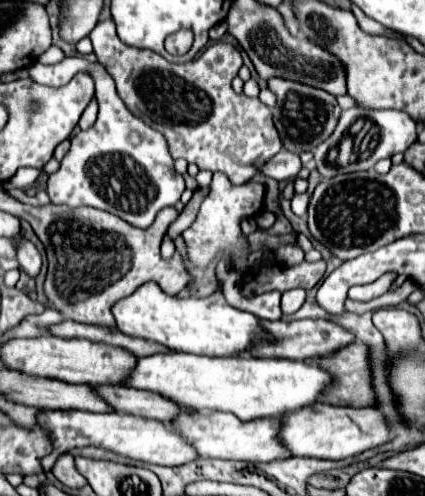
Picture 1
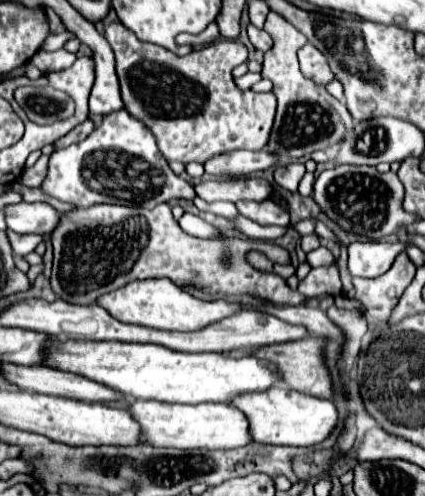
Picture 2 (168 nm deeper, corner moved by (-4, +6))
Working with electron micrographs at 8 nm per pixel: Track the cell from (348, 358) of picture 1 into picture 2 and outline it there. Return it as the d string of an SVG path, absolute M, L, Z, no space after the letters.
M300 338L298 342L282 342L282 346L260 346L254 350L234 350L226 354L234 354L234 358L240 358L242 354L256 354L256 358L266 358L266 362L274 362L274 366L282 370L282 382L288 384L288 388L316 398L330 398L332 380L328 368L322 362L322 346L324 342L320 338Z

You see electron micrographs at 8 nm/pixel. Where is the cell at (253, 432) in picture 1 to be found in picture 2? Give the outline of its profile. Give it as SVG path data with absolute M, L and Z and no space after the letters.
M134 400L128 406L130 416L140 424L142 436L140 442L152 446L168 448L238 448L250 444L248 420L234 406L224 402L200 402L200 404L182 404L182 402L158 402L158 400Z

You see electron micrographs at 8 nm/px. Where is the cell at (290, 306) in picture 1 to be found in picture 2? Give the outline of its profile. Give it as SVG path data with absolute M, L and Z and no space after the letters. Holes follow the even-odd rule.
M96 204L84 210L72 210L62 216L52 232L54 266L52 290L72 304L94 304L106 292L112 292L132 280L142 278L168 278L176 286L194 286L220 296L256 296L272 304L300 304L304 296L292 292L288 284L276 274L262 274L246 262L250 250L264 254L278 254L288 262L288 252L274 242L242 240L242 238L196 238L188 236L172 216L168 204L158 204L154 210L134 206ZM230 254L230 266L222 262Z

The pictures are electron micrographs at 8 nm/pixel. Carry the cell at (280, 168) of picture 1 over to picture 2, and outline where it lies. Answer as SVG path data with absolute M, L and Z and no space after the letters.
M236 150L234 154L218 154L216 158L208 158L204 162L204 168L208 174L214 174L214 176L220 176L220 174L248 176L248 174L266 170L274 164L278 164L278 156L274 156L266 150L262 150L262 152Z

